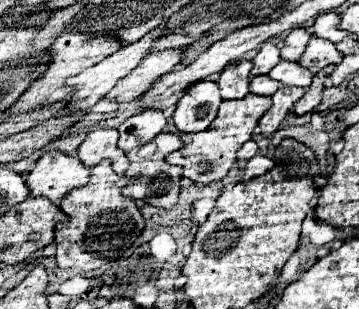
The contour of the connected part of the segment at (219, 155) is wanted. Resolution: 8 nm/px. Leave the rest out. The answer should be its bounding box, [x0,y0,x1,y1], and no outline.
[168,94,272,184]

